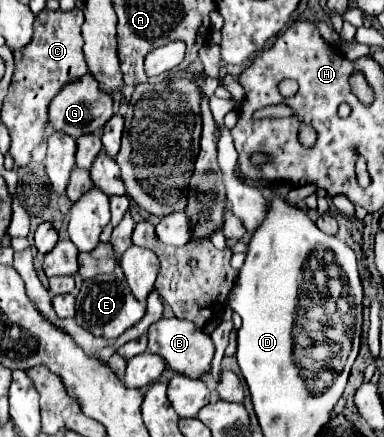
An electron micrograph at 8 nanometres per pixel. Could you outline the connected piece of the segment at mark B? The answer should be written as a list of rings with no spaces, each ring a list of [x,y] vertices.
[[[162,318],[148,330],[148,350],[152,354],[158,354],[166,360],[166,364],[188,378],[200,380],[202,374],[210,370],[212,358],[214,358],[214,344],[210,336],[206,336],[200,328],[196,328],[192,322],[180,320],[180,318]]]

